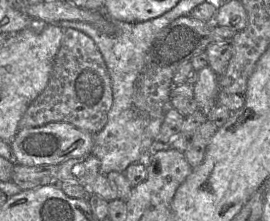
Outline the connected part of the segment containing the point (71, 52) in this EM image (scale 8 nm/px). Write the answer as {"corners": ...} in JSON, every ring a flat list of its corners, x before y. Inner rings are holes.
{"corners":[[67,28,63,30,48,84,20,119,19,130,56,122,68,123,79,130,96,134,106,125,112,103,111,79,100,51,89,36]]}

